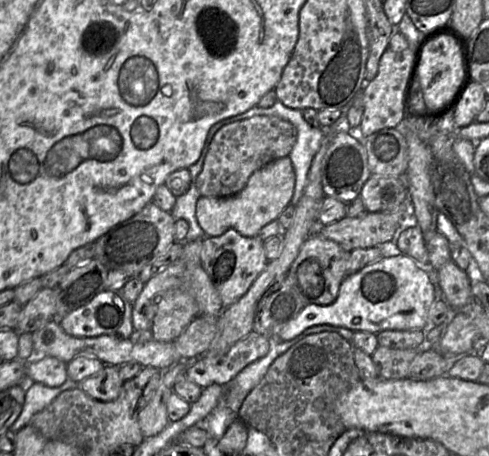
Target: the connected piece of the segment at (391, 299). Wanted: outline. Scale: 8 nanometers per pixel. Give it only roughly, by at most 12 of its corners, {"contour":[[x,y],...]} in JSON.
{"contour":[[386,252],[347,275],[330,305],[308,304],[279,332],[317,325],[377,334],[424,330],[428,273]]}

